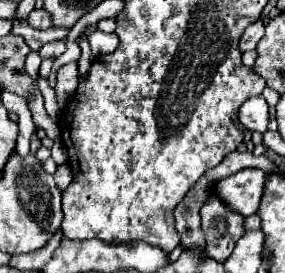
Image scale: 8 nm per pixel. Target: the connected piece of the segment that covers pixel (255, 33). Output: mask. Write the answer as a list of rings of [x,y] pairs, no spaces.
[[[257,20],[253,22],[251,26],[247,26],[239,38],[239,50],[241,52],[249,52],[249,50],[255,50],[259,40],[263,38],[263,22]]]

